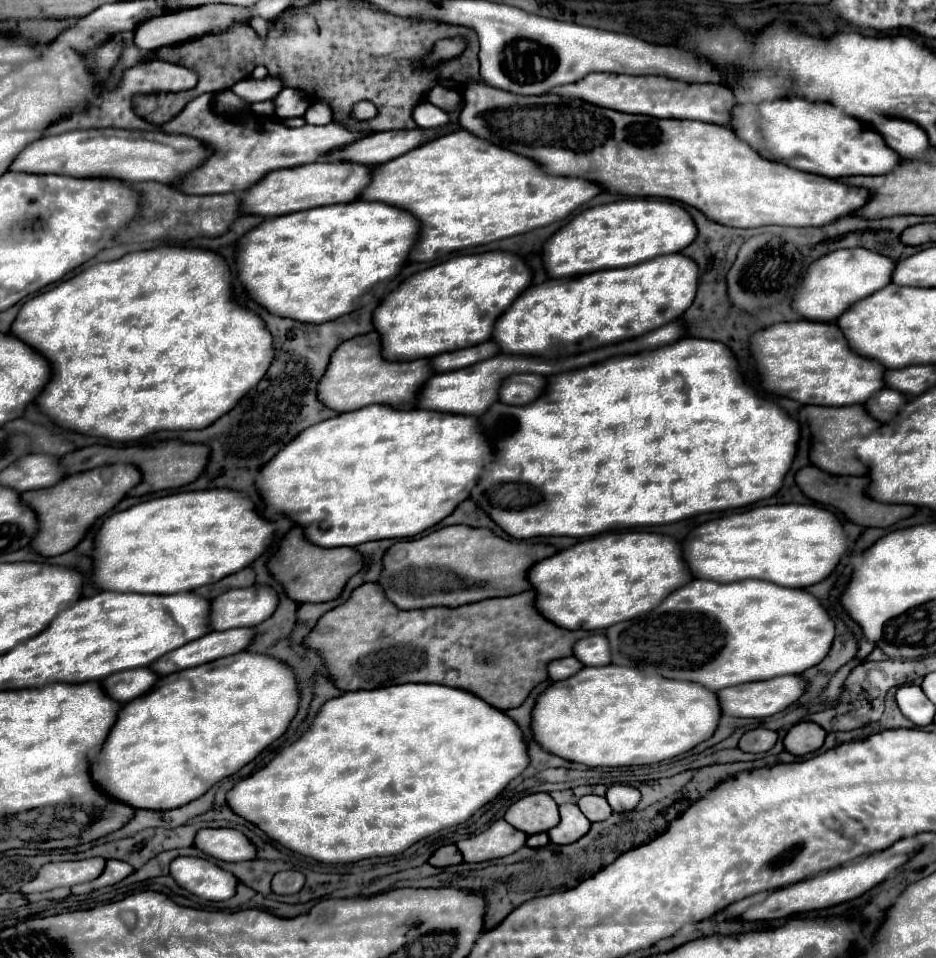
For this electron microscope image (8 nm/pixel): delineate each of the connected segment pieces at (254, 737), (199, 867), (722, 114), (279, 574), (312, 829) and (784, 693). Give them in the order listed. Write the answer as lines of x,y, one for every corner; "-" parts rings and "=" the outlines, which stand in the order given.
242,651
192,669
160,677
154,689
128,701
120,711
106,743
92,757
92,773
98,785
136,809
174,809
202,797
212,785
234,775
272,741
282,737
296,717
300,691
294,669
270,655
=
200,857
174,859
170,875
182,889
208,901
228,901
238,887
238,879
230,871
=
588,73
580,81
556,87
548,93
568,93
568,97
584,97
594,105
616,109
622,113
638,113
660,119
694,119
716,125
732,123
734,95
728,87
716,83
686,83
664,75
620,75
620,73
=
292,527
282,539
280,549
268,561
268,569
274,579
284,585
290,599
298,603
322,603
336,599
344,591
348,579
362,569
362,553
354,547
318,547
306,539
302,527
=
404,683
404,685
392,685
384,689
374,691
348,691
342,697
330,699
322,705
318,717
314,719
314,725
306,735
302,735
294,745
286,747
282,753
278,753
264,769
254,773
252,777
240,781
234,785
234,789
228,793
228,805
244,819
258,825
268,837
278,841
280,845
312,857
322,863
354,863
368,857
382,857
382,855
398,855
406,851
410,845
452,825
468,821
480,807
484,807
488,801
492,801
512,779
516,779
526,767
530,765
526,741
522,737
522,731
518,723
508,717
504,711
486,705
486,701
480,701
474,693
444,687
444,685
430,685
430,683
=
800,675
792,677
774,677
772,681
754,681
748,685
734,685
732,689
720,689
718,699
724,715
732,717
770,717
778,711
784,711
796,703
808,689
808,681

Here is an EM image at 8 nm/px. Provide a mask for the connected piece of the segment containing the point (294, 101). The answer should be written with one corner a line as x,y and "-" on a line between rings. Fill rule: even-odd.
284,89
284,93
280,93
274,99
276,105
276,117
278,119
286,119
286,117
302,117
310,105
308,97
298,91
298,89

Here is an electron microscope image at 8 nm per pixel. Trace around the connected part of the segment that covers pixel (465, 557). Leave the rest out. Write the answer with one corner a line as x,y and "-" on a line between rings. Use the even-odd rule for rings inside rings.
452,525
438,529
420,539
408,539
394,543
384,555
384,571
378,579
386,597
400,609
422,609
422,607
460,607
466,603
476,603
490,597
508,597
514,593
524,593
532,589
528,581
528,571
534,563
552,557
558,553
554,545
548,543
532,543
532,561
528,557
526,541
508,541
494,535
486,527
468,527
468,525

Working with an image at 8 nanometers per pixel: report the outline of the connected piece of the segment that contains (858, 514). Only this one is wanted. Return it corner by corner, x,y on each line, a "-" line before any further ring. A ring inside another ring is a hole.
810,465
810,467
804,467
798,471
796,481
804,495
808,495
810,499
814,499
818,503
842,509
842,513
850,521
864,525
864,527
892,527
898,521
912,517
918,511
918,507
912,507
912,505
890,505
890,503
880,503
880,501
874,501
872,497
868,497
866,495
866,489
870,485
868,477
850,477
850,475
840,477
840,475
832,475
832,473
826,473
822,469

